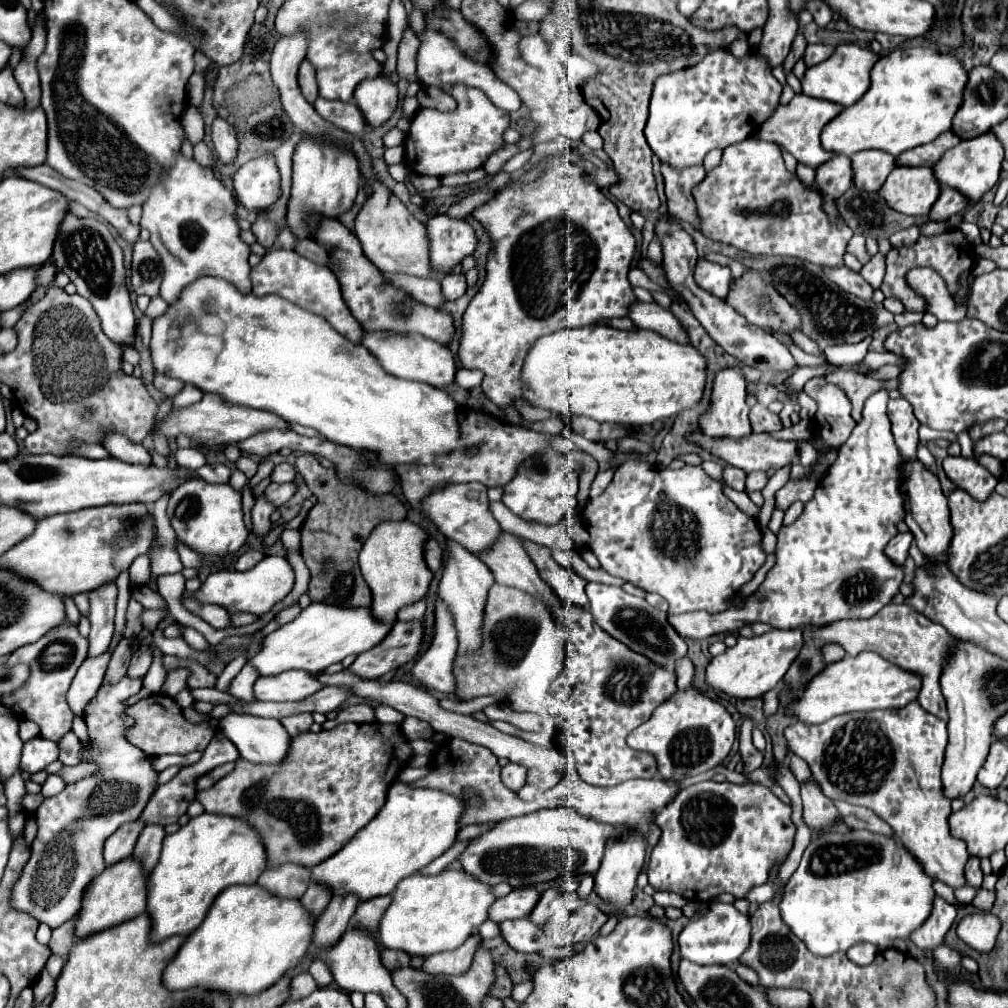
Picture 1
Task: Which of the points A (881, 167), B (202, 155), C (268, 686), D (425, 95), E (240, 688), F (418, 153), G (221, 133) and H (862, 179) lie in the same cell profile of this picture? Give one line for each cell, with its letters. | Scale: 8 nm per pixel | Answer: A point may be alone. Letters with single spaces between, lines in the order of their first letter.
A H
B
C
D
E
F
G

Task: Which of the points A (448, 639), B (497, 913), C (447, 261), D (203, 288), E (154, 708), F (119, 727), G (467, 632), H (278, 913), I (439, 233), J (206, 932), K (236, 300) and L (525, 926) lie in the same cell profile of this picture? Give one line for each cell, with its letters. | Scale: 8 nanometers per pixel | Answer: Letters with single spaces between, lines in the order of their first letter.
A
B
C I
D K
E
F
G
H J
L

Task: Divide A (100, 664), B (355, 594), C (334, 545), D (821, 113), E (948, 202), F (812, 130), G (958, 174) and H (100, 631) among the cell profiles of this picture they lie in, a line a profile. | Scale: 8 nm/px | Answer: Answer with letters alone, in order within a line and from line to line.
A
B C
D F
E
G
H

